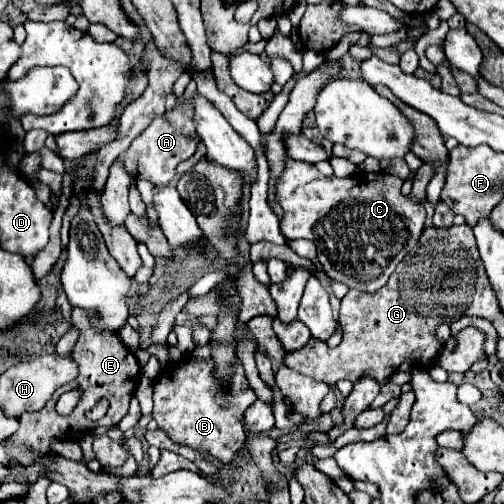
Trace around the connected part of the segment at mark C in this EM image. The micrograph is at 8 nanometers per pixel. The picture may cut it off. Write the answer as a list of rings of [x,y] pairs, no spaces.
[[[287,159],[287,167],[277,181],[277,197],[285,211],[281,231],[289,239],[313,241],[317,247],[317,259],[331,279],[359,291],[375,293],[389,281],[395,267],[417,245],[425,227],[423,205],[415,205],[411,197],[403,197],[401,185],[403,181],[399,177],[385,173],[357,173],[347,179],[339,179],[335,175],[325,177],[311,163]]]

